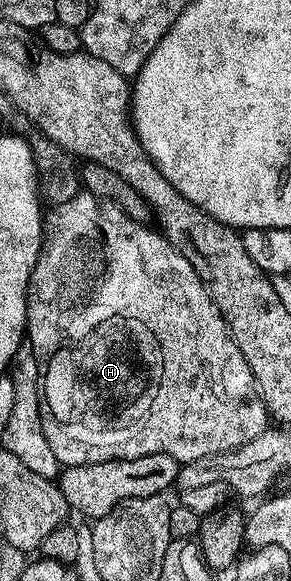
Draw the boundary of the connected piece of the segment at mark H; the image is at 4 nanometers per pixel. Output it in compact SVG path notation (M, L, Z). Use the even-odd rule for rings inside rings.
M79 192L71 200L67 200L67 204L59 204L52 207L44 215L43 218L43 237L41 240L40 250L37 256L37 263L29 277L29 287L27 288L27 316L25 317L25 329L27 331L28 345L33 347L37 363L41 369L41 423L43 424L43 436L47 440L47 444L51 444L51 452L55 452L58 463L62 467L82 466L83 464L95 464L96 462L110 462L116 458L138 458L139 456L147 456L148 454L166 454L171 456L178 464L184 464L191 460L199 460L199 456L211 456L215 452L227 452L228 450L237 450L241 446L245 446L251 440L255 440L255 436L262 434L267 428L267 411L265 402L261 399L261 392L257 389L257 383L253 380L253 373L247 364L247 360L243 356L243 352L239 352L239 348L235 344L233 335L229 332L229 325L225 323L225 317L219 312L219 308L214 304L213 297L209 295L209 290L205 287L205 282L195 272L195 268L191 268L189 261L182 256L177 249L166 240L164 233L158 232L156 229L148 230L148 225L142 224L128 218L122 210L117 206L112 206L110 202L103 202L94 194L88 192Z

